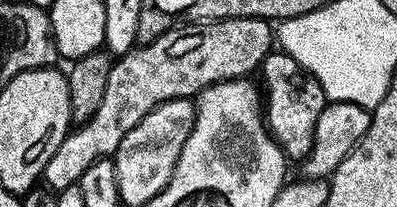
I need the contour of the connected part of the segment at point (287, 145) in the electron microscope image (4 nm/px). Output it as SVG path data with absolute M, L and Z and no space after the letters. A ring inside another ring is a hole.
M286 53L271 54L263 62L262 75L264 83L262 86L265 88L265 114L271 136L287 154L288 160L308 159L315 144L317 121L321 121L321 113L325 113L329 102L325 89L321 89L321 81L317 81L317 77L313 77L293 56Z

